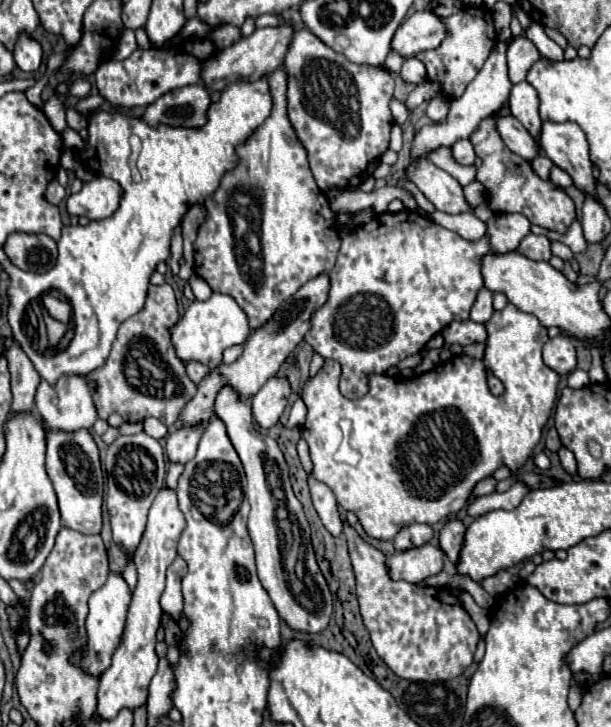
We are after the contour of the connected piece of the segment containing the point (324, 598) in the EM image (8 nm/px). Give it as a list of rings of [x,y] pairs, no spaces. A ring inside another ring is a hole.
[[[223,385],[219,389],[215,401],[215,415],[223,421],[227,435],[247,473],[245,495],[251,503],[249,535],[255,545],[259,581],[269,593],[275,609],[279,611],[279,617],[285,619],[291,629],[319,633],[329,623],[333,599],[315,563],[315,553],[309,539],[309,521],[305,519],[301,503],[293,495],[289,469],[283,459],[283,453],[269,435],[261,435],[255,429],[251,405],[241,401],[239,393],[231,385]]]

